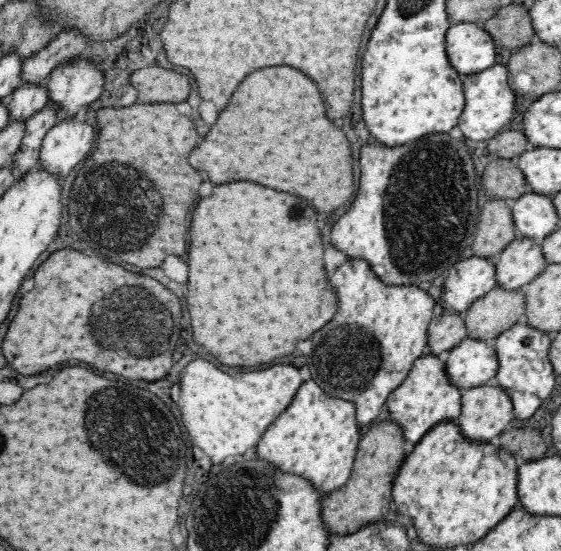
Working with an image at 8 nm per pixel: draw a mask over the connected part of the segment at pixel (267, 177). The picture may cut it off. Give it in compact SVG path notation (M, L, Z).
M273 66L249 74L231 96L229 106L219 114L217 124L209 130L205 142L191 152L189 162L195 170L205 170L215 184L251 180L279 192L301 196L309 200L317 212L333 212L353 196L351 144L327 118L317 84L289 66Z

